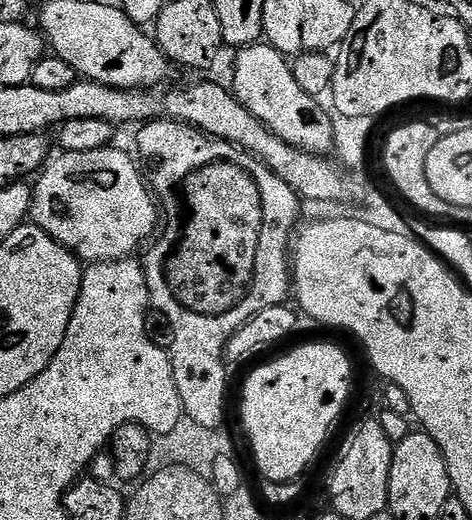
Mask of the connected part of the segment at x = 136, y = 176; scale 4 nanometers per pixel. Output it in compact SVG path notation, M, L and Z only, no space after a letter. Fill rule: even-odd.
M110 145L91 149L87 153L66 151L58 154L58 159L50 158L36 176L37 183L32 184L32 222L86 264L110 263L112 259L130 258L141 242L144 244L154 238L159 227L159 204L145 182L138 160L130 155L120 151L117 145Z

